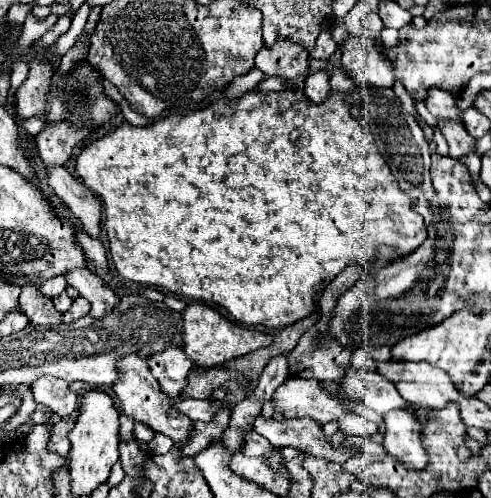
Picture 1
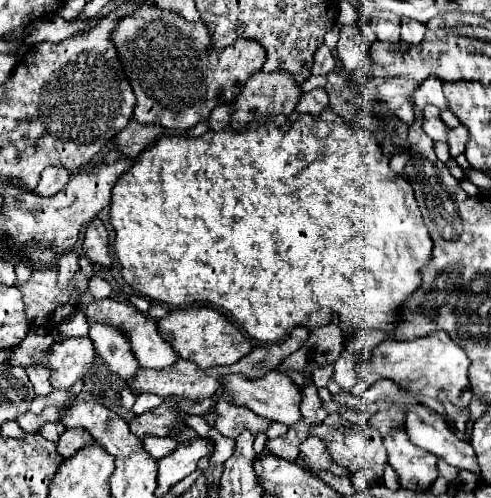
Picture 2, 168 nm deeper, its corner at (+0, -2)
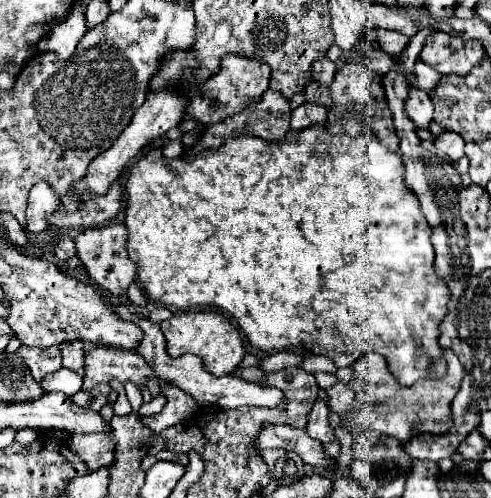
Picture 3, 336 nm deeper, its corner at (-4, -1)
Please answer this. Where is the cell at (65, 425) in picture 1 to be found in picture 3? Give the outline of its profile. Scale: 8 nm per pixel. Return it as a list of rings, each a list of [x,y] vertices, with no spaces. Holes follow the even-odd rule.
[[[75,434],[71,438],[71,452],[77,454],[89,470],[97,470],[97,466],[111,466],[113,464],[113,448],[115,440],[113,434]]]

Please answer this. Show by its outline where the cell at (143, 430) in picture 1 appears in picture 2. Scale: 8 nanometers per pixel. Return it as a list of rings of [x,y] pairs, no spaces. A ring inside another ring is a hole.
[[[147,437],[143,443],[147,455],[151,455],[153,459],[163,459],[165,455],[171,455],[177,449],[177,441],[171,437]]]

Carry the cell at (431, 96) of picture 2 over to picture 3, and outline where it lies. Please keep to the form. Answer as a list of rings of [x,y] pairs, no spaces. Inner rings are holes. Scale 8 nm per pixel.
[[[422,60],[417,61],[417,66],[415,66],[415,78],[413,78],[413,86],[431,94],[439,82],[441,74],[435,70],[433,67],[422,62]]]

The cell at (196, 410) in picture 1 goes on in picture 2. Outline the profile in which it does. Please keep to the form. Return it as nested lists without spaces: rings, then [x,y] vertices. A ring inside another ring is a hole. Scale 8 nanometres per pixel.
[[[225,399],[217,401],[217,421],[215,421],[215,429],[231,439],[237,439],[237,435],[241,431],[251,431],[253,435],[265,433],[271,425],[271,419],[261,419],[257,417],[253,411],[249,411],[247,407],[235,407],[231,403],[227,403]]]

